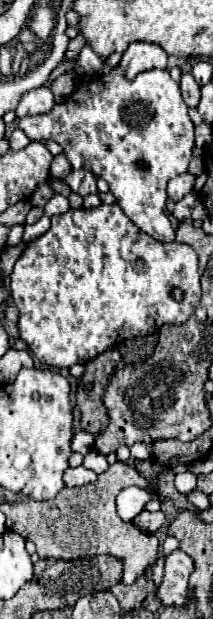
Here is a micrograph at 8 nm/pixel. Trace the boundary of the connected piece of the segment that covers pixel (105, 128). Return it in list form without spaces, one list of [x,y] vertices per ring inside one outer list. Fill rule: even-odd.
[[[116,65],[98,79],[80,79],[78,87],[66,101],[56,103],[52,111],[44,115],[20,119],[18,127],[26,133],[30,141],[58,143],[74,171],[88,169],[96,177],[106,179],[110,191],[118,199],[118,205],[138,229],[142,229],[156,241],[174,241],[174,229],[164,215],[164,205],[168,199],[166,185],[170,179],[178,177],[188,169],[194,147],[194,123],[190,121],[188,105],[182,99],[180,85],[170,77],[166,69],[150,69],[128,81],[124,77],[124,69]]]

